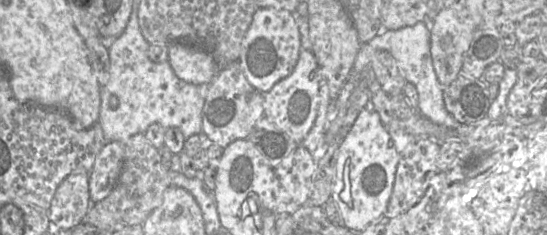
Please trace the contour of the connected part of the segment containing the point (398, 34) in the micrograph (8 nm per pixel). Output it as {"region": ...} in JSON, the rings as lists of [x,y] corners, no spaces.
{"region":[[[421,21],[413,26],[398,30],[383,30],[373,39],[361,45],[354,62],[352,74],[360,73],[371,66],[372,58],[378,51],[387,51],[398,63],[407,83],[415,85],[419,94],[419,113],[431,122],[446,129],[453,130],[458,136],[467,136],[473,132],[474,126],[460,125],[447,110],[444,102],[444,87],[436,75],[431,56],[431,31]]]}

